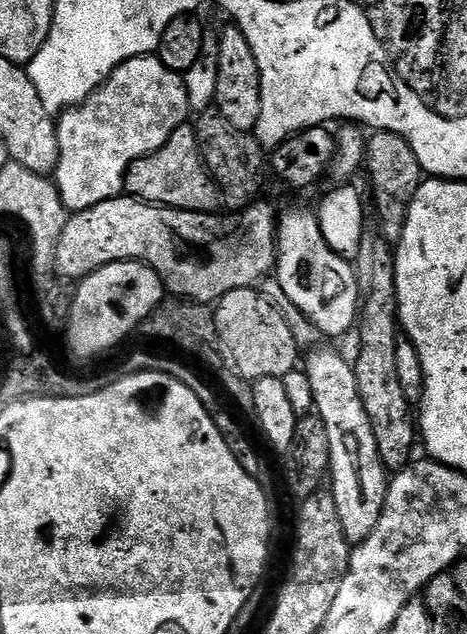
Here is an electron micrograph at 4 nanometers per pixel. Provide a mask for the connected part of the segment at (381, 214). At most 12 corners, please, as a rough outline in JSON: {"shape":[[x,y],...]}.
{"shape":[[402,136],[366,142],[379,233],[399,243],[425,172]]}

